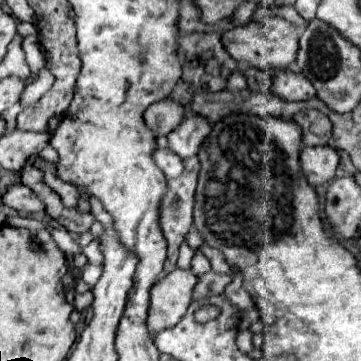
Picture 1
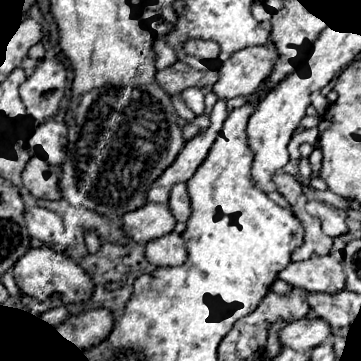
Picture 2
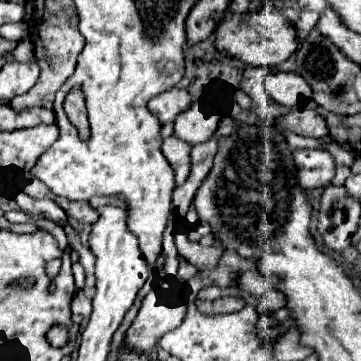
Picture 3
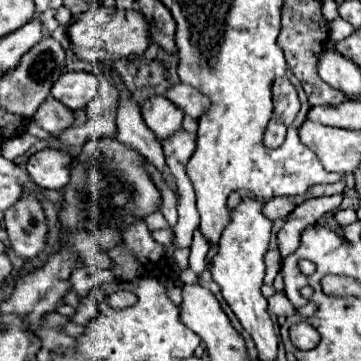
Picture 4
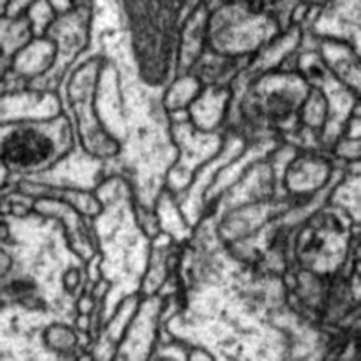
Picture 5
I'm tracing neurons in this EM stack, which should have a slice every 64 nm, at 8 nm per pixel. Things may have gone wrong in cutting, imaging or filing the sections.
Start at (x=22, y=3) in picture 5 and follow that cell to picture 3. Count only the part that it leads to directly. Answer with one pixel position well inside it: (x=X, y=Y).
(x=0, y=13)

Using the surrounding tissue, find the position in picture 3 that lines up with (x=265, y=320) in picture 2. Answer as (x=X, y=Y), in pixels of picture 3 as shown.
(x=48, y=85)

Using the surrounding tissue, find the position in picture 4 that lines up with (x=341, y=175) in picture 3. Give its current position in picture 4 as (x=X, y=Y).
(x=19, y=175)

